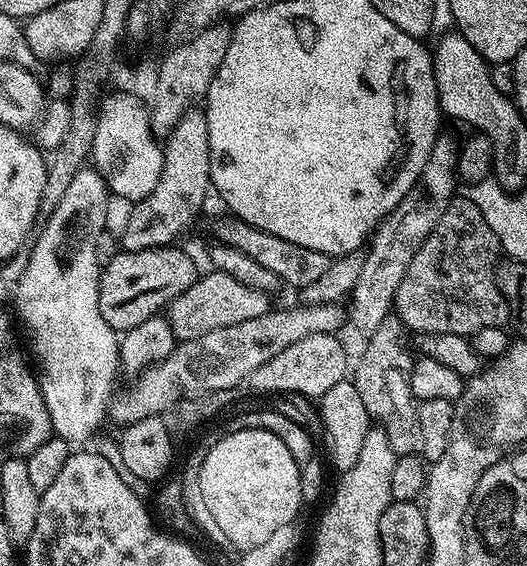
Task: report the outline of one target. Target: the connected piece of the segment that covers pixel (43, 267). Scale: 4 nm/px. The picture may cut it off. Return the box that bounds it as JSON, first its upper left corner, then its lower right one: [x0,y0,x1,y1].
[16,167,120,443]

